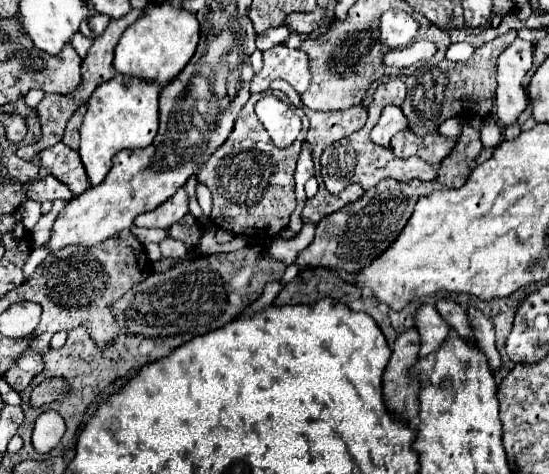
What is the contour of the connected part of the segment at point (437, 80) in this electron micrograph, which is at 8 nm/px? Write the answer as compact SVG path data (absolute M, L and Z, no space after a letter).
M508 31L494 41L478 47L472 55L472 59L464 63L452 63L448 59L440 61L438 65L428 65L426 69L416 69L412 75L406 77L406 101L402 103L402 111L408 117L408 127L414 133L426 135L430 131L436 131L442 121L454 115L476 115L484 117L492 111L494 103L494 89L496 89L496 63L500 53L514 41L516 31Z

